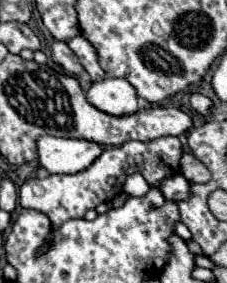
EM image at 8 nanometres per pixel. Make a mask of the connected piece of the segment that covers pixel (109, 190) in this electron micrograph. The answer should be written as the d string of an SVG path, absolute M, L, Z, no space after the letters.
M159 137L149 143L131 141L123 143L119 147L109 147L103 151L103 155L85 171L73 173L73 175L49 175L45 179L29 179L19 189L19 203L25 209L37 209L43 211L51 219L51 235L47 235L47 243L39 247L39 255L47 251L53 239L53 231L59 229L65 221L73 217L83 217L89 209L95 209L99 203L111 201L115 195L123 191L123 173L131 175L139 171L149 185L157 187L161 179L179 173L179 159L181 159L183 145L177 137Z

